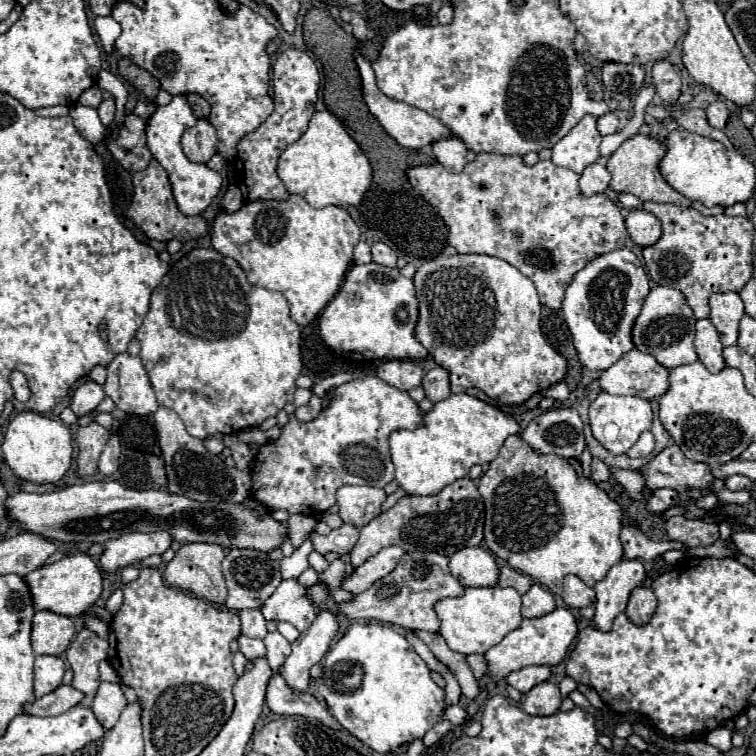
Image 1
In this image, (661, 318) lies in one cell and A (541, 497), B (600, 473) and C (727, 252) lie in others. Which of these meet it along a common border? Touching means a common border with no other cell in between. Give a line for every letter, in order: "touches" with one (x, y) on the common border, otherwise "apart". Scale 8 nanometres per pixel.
A: apart
B: apart
C: touches (681, 293)

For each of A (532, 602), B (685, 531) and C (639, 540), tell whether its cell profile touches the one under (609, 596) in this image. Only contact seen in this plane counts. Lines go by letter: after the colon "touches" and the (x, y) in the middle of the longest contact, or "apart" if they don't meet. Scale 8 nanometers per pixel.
A: apart
B: apart
C: touches (633, 558)

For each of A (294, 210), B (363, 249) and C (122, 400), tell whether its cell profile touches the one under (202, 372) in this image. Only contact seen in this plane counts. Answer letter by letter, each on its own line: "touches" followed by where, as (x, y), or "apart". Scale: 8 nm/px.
A: touches (259, 285)
B: apart
C: touches (149, 379)

